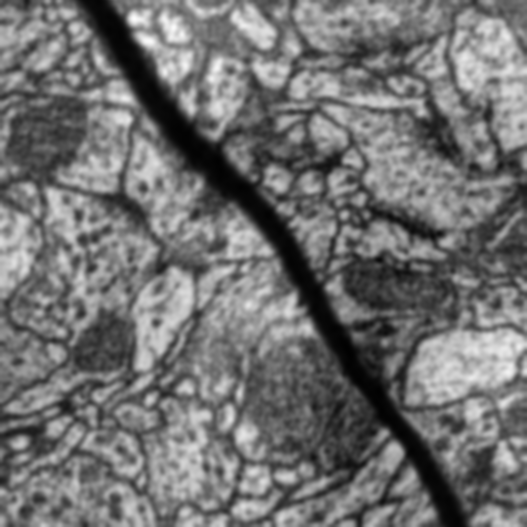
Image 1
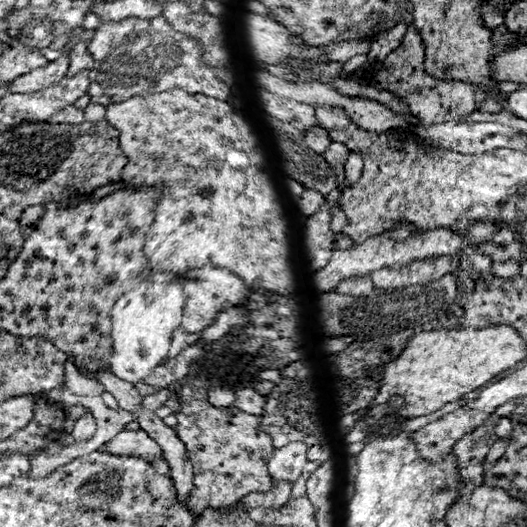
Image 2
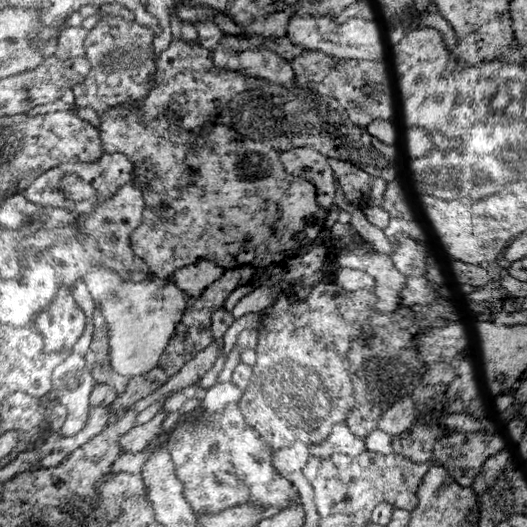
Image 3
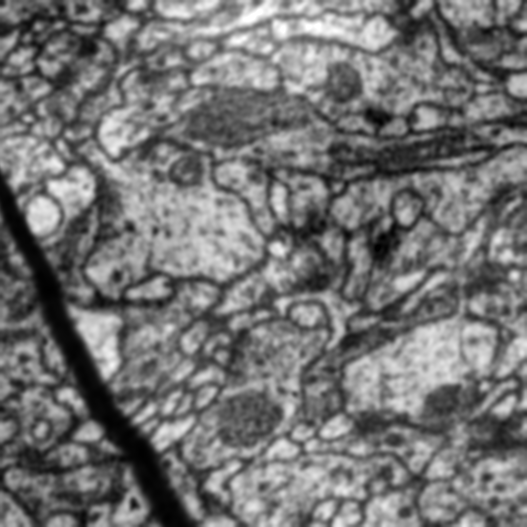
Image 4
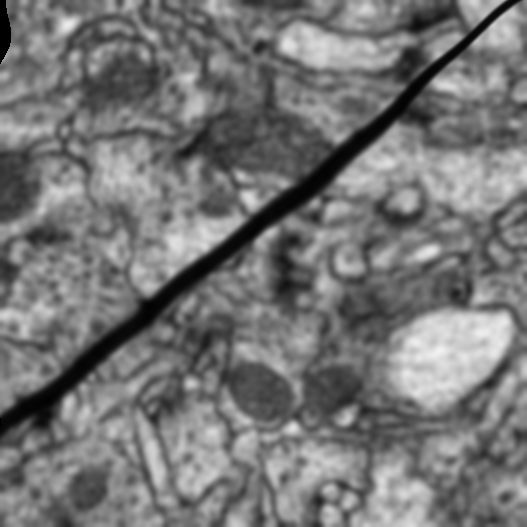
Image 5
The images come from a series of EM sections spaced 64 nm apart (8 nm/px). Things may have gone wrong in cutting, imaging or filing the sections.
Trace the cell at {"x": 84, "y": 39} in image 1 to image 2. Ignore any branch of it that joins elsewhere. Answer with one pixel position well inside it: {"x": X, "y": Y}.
{"x": 80, "y": 61}

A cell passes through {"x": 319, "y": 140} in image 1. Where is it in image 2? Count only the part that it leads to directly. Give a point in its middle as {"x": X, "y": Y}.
{"x": 320, "y": 138}

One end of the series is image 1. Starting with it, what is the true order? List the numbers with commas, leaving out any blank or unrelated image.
1, 2, 5, 3, 4

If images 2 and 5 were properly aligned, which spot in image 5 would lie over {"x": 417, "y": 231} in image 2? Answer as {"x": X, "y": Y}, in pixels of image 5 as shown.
{"x": 426, "y": 212}

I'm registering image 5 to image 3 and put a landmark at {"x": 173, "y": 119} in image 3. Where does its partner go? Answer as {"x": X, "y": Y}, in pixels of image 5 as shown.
{"x": 156, "y": 150}

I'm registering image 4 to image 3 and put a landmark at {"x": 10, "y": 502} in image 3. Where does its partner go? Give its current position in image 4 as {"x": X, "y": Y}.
{"x": 54, "y": 492}

